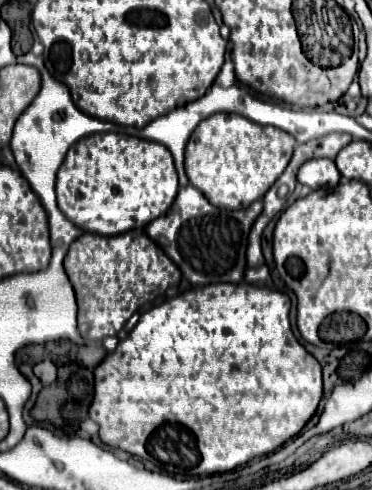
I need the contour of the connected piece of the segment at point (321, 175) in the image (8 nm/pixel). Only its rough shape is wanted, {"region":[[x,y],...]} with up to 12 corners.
{"region":[[329,158],[309,160],[297,180],[311,190],[335,188],[339,170]]}

